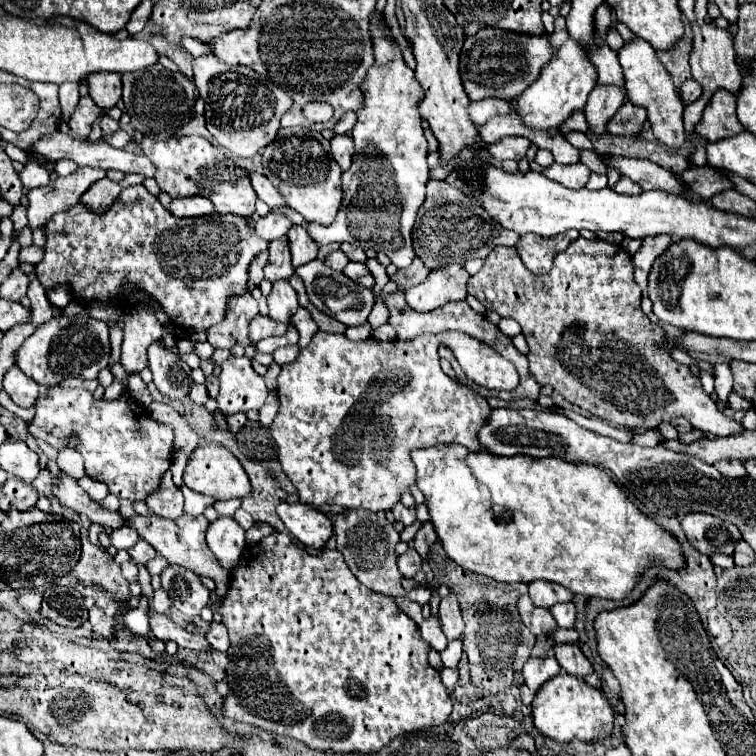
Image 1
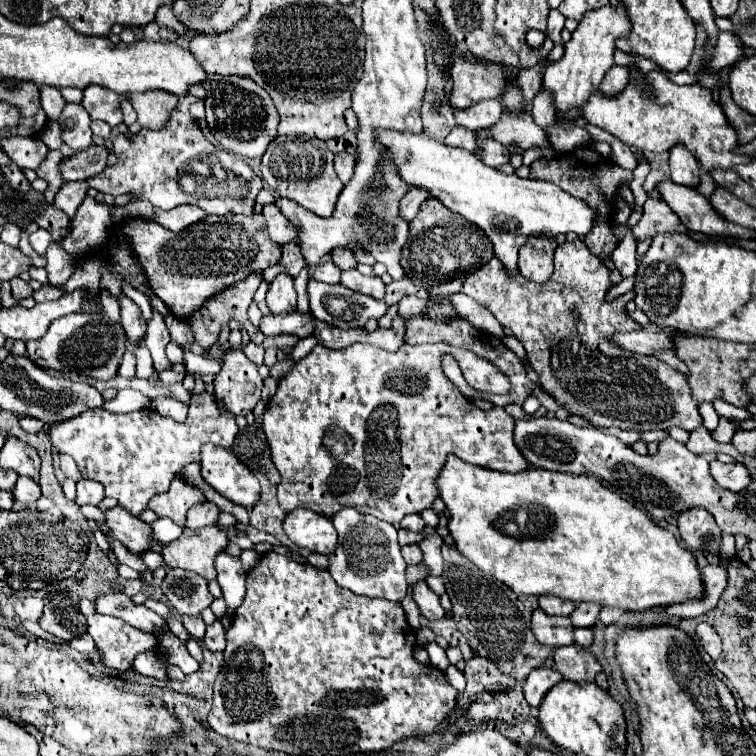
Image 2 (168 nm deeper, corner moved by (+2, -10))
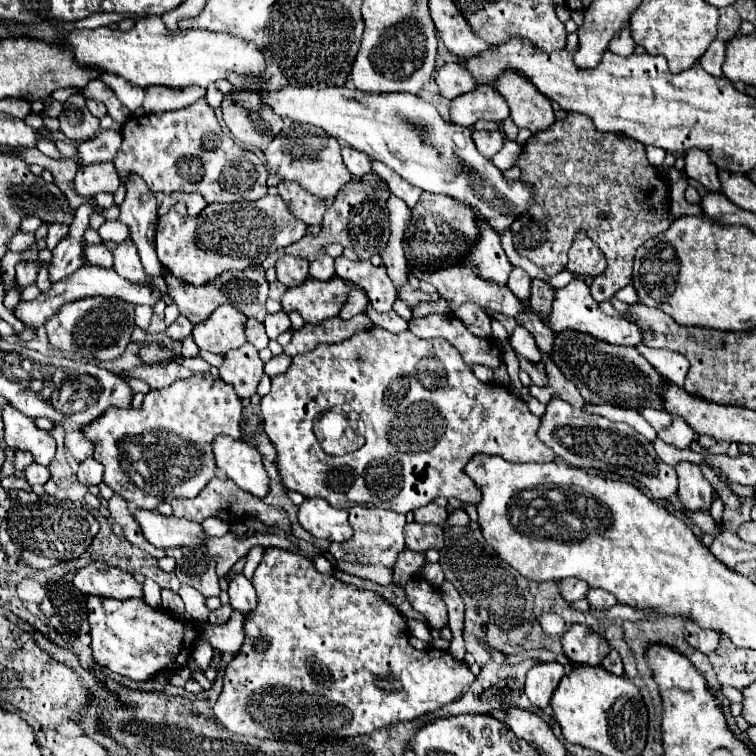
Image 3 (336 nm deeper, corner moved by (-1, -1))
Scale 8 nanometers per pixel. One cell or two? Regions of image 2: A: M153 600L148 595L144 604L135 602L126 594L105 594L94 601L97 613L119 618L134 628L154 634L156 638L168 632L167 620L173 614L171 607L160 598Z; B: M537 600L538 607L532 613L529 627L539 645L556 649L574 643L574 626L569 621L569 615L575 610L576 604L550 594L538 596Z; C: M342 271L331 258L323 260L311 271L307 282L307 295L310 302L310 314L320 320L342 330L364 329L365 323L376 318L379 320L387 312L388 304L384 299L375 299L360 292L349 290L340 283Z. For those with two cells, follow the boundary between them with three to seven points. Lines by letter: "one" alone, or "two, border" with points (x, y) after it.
A: two, border (143, 605), (158, 613), (166, 621)
B: two, border (537, 607), (548, 615), (568, 617)
C: two, border (311, 278), (319, 279), (326, 283), (339, 283)

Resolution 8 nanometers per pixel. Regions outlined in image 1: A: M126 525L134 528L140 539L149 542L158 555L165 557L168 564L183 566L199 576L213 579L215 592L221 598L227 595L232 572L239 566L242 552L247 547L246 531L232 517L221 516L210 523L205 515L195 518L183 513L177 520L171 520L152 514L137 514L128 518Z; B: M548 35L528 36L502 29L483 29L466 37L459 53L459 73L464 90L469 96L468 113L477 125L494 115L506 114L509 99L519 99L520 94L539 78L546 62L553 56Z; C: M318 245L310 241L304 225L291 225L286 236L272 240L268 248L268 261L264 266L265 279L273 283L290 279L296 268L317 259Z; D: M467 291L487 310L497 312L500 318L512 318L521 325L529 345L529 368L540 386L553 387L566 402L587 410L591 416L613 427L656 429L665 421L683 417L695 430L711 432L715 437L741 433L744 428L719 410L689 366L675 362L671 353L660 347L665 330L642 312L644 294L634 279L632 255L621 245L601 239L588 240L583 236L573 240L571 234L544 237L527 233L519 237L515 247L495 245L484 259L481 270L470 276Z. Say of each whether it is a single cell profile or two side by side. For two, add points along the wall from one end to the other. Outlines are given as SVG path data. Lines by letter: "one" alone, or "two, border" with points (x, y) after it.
A: two, border (210, 523), (205, 532), (205, 541), (217, 564), (230, 576)
B: two, border (470, 101), (487, 96), (499, 97), (507, 101)
C: two, border (286, 234), (289, 241), (291, 263), (295, 268)
D: two, border (572, 239), (553, 258), (552, 266), (539, 274), (531, 271), (521, 261), (515, 247)

